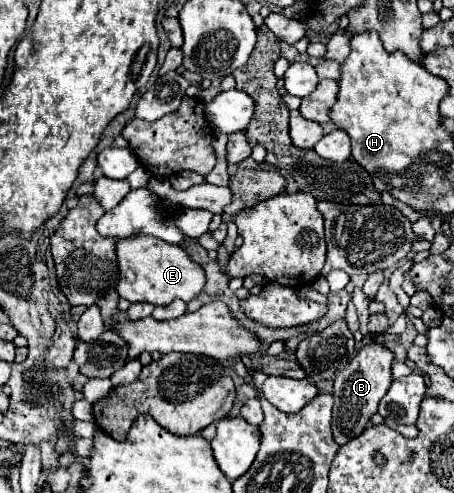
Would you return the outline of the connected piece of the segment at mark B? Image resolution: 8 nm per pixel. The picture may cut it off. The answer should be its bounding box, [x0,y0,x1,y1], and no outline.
[332,342,394,446]

